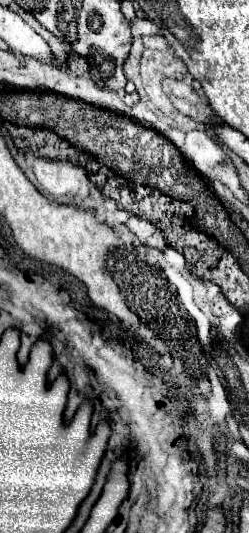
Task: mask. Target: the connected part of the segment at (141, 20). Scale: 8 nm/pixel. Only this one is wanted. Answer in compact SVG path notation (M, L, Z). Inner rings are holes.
M135 17L131 21L131 29L133 29L133 35L155 35L157 33L157 25L151 21L151 19L145 19L145 17Z

